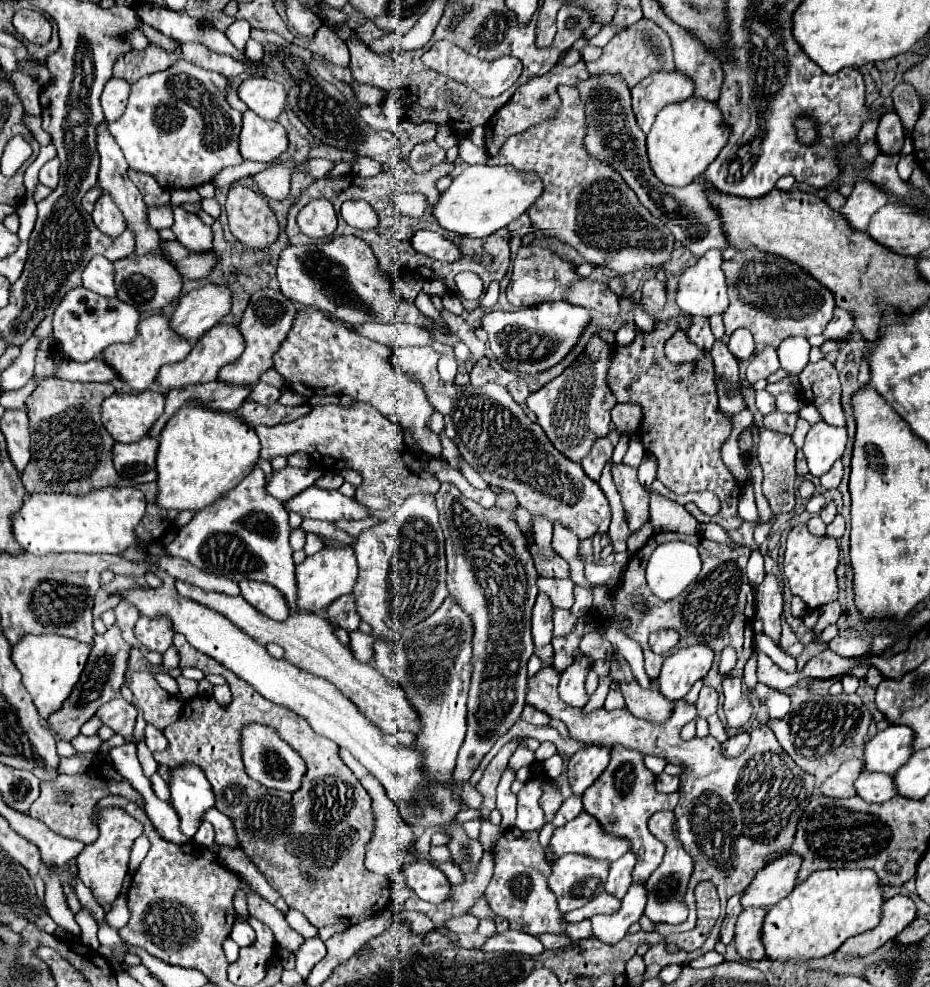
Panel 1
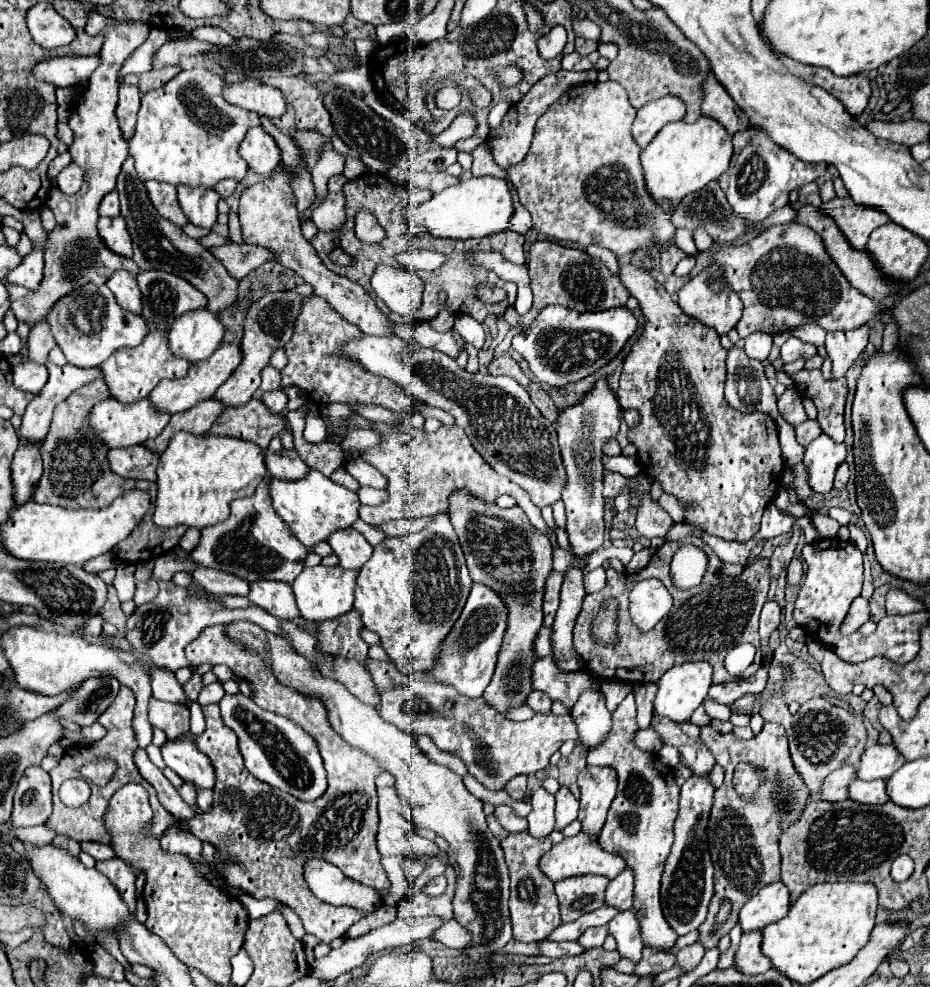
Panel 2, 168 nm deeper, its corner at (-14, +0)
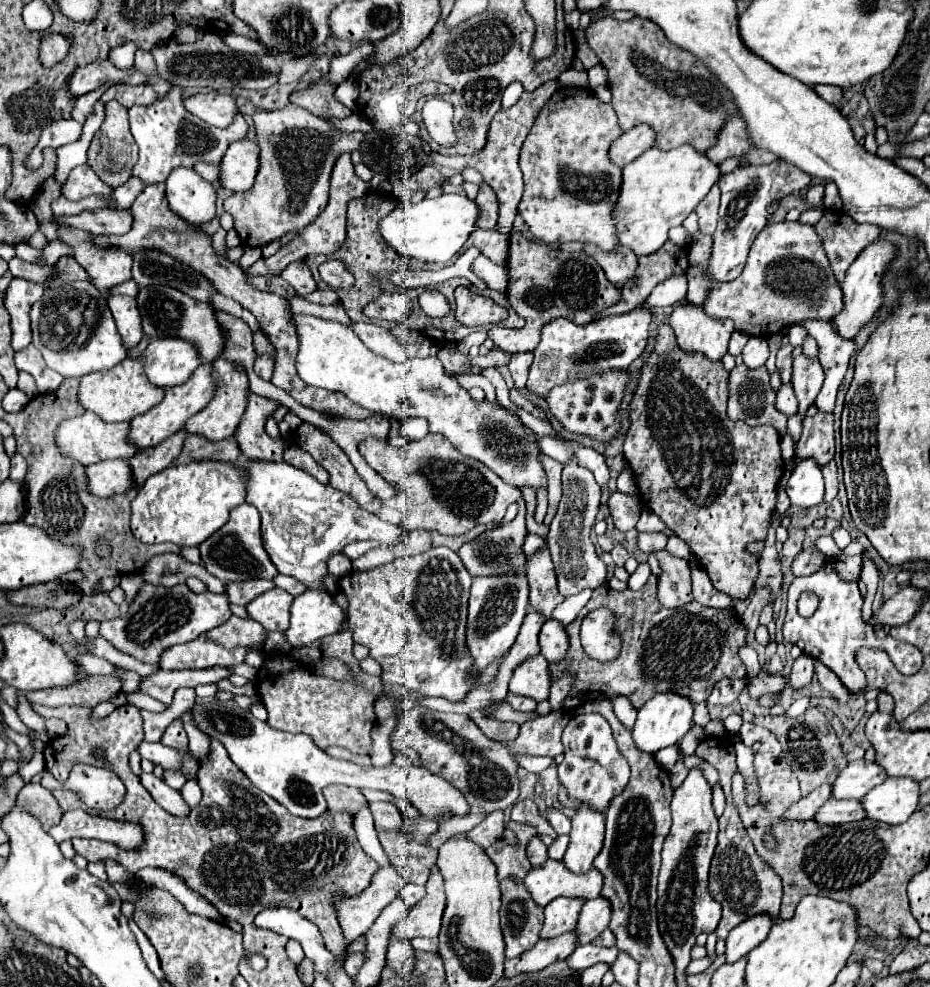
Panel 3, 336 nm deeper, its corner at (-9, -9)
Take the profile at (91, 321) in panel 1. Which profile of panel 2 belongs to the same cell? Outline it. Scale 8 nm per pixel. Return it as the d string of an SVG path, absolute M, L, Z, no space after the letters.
M84 285L68 293L68 297L60 297L54 309L48 311L46 321L50 325L56 345L64 351L68 363L76 367L98 367L114 351L140 345L148 333L142 317L124 311L106 285Z

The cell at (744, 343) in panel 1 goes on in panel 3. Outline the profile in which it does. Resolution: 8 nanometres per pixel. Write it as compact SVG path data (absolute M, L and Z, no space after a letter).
M749 338L749 342L743 348L743 362L749 368L761 368L765 366L769 358L769 346L765 338Z

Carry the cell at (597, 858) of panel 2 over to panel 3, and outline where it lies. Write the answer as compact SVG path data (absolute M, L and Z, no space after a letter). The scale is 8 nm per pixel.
M549 858L545 864L527 872L525 886L539 906L547 906L557 896L583 896L591 900L603 890L603 874L593 868L575 874L561 860Z

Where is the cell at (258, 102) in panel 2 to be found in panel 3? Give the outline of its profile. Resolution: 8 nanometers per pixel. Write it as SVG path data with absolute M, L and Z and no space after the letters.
M215 92L193 94L191 98L185 100L185 106L201 120L219 128L227 128L229 124L233 124L235 116L241 112L235 96L215 94Z

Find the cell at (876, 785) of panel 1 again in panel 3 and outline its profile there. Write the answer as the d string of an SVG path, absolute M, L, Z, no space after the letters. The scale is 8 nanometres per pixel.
M831 798L829 802L825 802L819 808L819 814L815 816L815 820L819 820L819 824L843 824L843 822L853 822L853 820L863 820L865 808L861 804L861 800L837 800Z

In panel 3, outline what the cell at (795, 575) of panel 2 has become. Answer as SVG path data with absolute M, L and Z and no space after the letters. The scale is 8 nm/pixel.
M815 548L801 550L791 564L791 572L793 572L793 576L807 576L807 574L813 574L815 570L819 570L819 566L823 562L825 562L825 556L819 550L815 550Z

